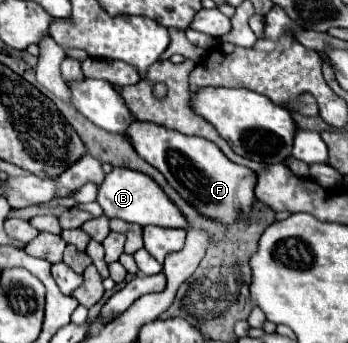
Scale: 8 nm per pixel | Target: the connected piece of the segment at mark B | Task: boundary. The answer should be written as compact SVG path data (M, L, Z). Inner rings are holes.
M114 167L104 177L104 183L100 183L96 203L102 207L102 211L108 219L122 219L128 223L136 223L140 227L160 225L160 227L182 227L182 229L186 229L184 215L166 197L166 193L148 175L132 171L132 169Z

